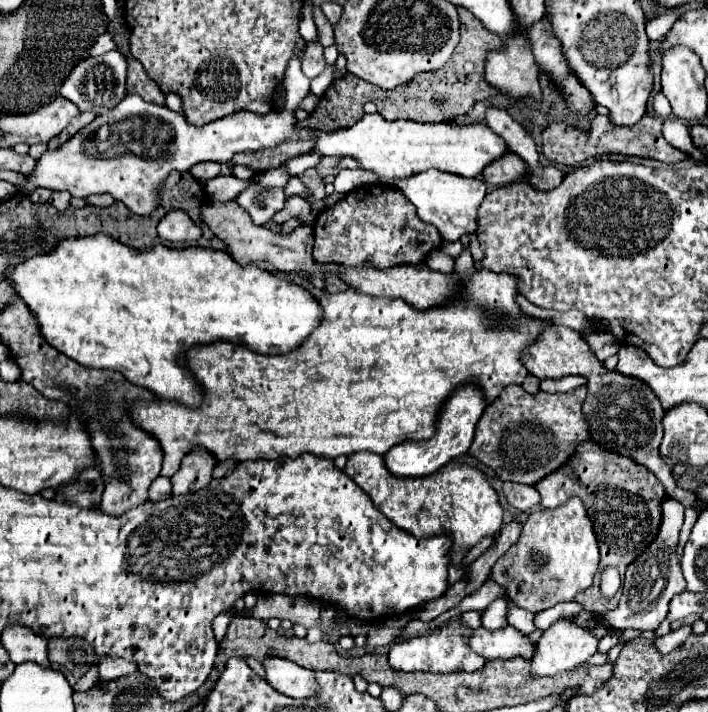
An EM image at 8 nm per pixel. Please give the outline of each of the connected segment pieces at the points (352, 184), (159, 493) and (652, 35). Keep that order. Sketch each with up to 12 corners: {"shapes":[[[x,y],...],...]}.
{"shapes":[[[341,170],[335,192],[353,192],[379,178],[367,170]],[[159,476],[149,486],[149,500],[171,496],[171,482]],[[679,10],[647,22],[649,40],[663,40],[679,18]]]}

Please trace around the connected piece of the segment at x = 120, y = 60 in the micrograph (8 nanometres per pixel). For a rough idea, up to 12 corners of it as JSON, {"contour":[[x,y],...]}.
{"contour":[[87,56],[59,94],[97,116],[125,98],[127,62]]}

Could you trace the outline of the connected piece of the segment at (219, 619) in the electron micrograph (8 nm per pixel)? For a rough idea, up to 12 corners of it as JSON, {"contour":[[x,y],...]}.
{"contour":[[233,608],[219,614],[212,621],[217,644],[223,640],[231,616],[235,616]]}

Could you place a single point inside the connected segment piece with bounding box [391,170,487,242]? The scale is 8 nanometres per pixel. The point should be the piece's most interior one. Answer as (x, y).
(450, 203)

